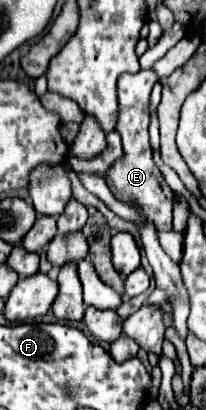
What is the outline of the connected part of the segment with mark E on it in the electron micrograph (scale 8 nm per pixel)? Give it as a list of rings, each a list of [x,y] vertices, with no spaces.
[[[140,70],[138,74],[124,74],[118,80],[118,104],[120,116],[116,130],[122,136],[124,158],[118,160],[108,172],[108,186],[114,196],[122,202],[134,200],[142,212],[156,224],[158,230],[172,230],[172,206],[174,192],[166,184],[162,172],[152,160],[152,146],[148,138],[148,122],[150,122],[150,92],[156,82],[156,74],[152,70]]]

